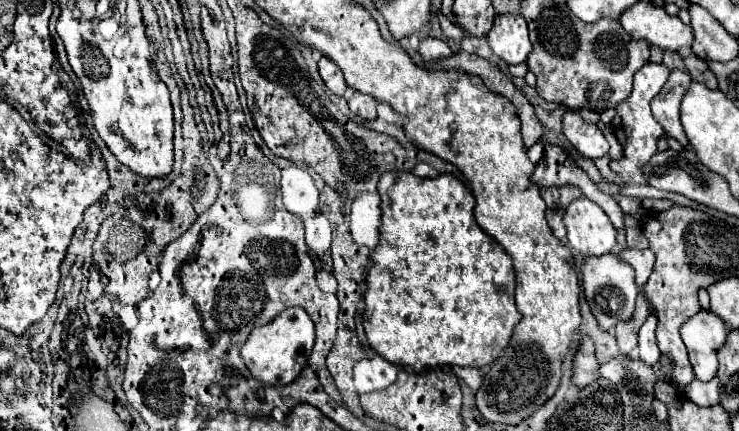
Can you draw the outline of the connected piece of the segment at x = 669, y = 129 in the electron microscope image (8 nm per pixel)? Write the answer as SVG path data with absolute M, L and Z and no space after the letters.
M672 71L664 87L660 89L660 93L652 99L654 119L664 127L664 131L670 137L680 141L682 145L688 145L688 139L680 123L680 103L690 83L692 83L692 77L688 71Z

